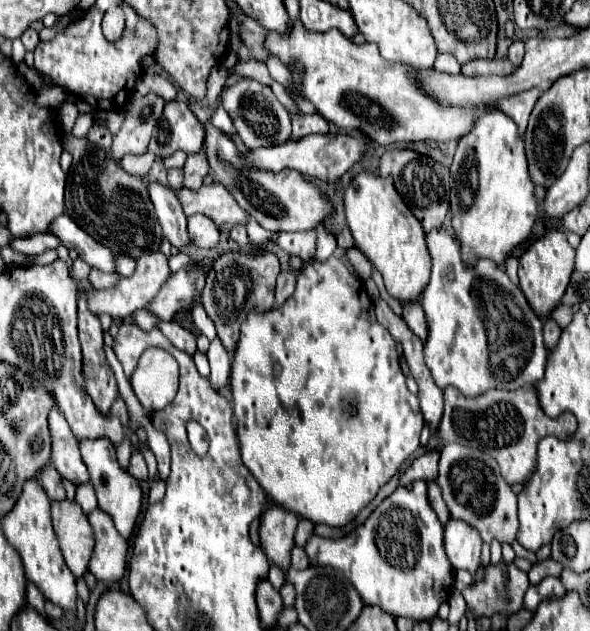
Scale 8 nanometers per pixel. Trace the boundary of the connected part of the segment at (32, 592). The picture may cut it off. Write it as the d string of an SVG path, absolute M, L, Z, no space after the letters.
M27 583L27 603L29 603L29 607L33 607L33 609L37 609L41 615L45 615L45 611L43 611L45 597L43 597L43 593L41 593L35 585L31 585L31 583Z

